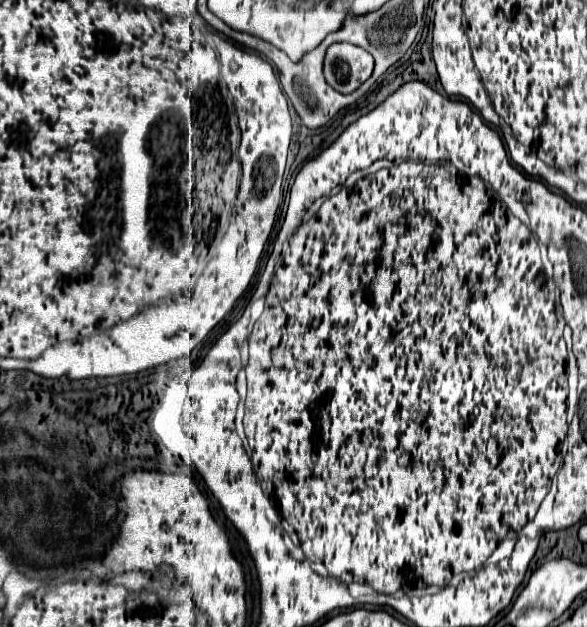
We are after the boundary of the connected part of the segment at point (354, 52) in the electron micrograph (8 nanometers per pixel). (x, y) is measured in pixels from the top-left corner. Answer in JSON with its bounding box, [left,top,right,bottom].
[323,44,373,94]

